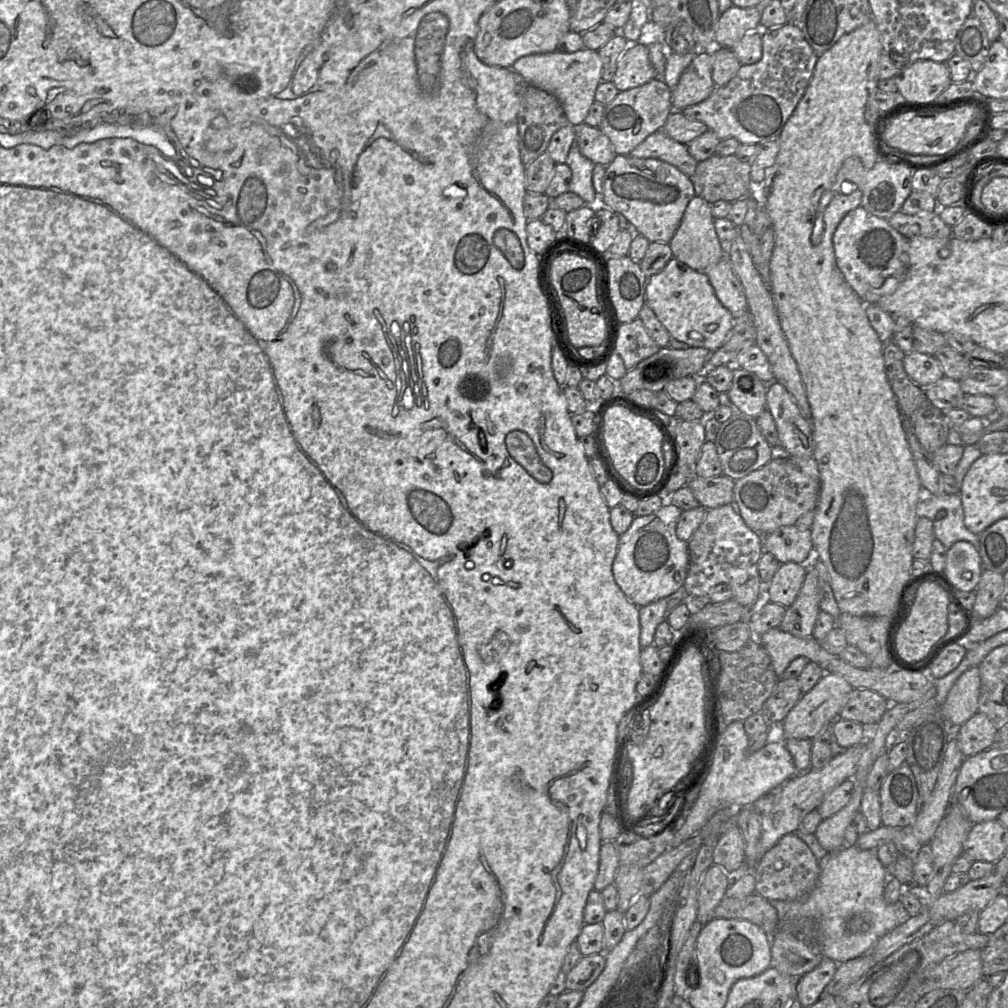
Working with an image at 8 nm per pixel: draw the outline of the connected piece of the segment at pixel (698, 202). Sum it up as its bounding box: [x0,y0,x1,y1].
[669,196,725,274]

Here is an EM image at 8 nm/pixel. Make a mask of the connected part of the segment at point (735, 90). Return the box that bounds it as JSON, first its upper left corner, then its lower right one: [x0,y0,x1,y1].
[683,23,818,144]

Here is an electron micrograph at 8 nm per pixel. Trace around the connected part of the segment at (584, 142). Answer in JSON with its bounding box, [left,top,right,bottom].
[574,123,616,166]

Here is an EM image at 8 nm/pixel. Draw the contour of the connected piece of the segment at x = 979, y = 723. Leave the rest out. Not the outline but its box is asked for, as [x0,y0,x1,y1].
[956,712,998,757]

